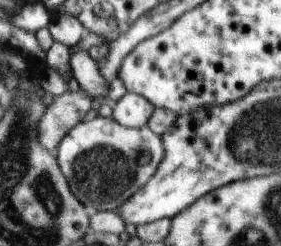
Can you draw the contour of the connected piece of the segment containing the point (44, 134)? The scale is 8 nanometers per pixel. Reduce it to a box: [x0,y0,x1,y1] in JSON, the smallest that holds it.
[39,89,93,152]

